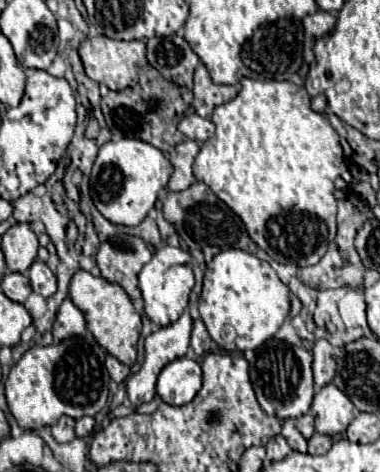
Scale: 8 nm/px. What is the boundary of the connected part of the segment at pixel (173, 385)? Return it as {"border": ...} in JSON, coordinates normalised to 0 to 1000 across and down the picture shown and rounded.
{"border":[[[466,758],[445,767],[413,801],[413,835],[429,852],[476,860],[513,843],[529,826],[529,775],[508,758]]]}

